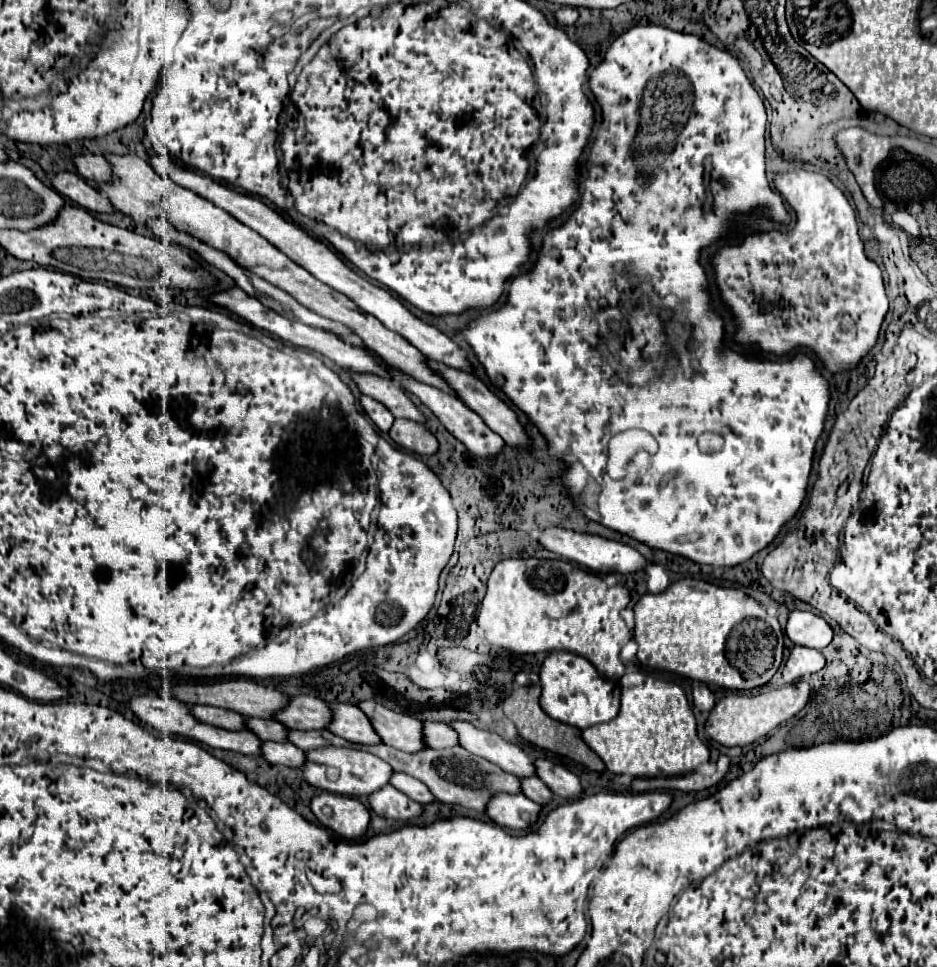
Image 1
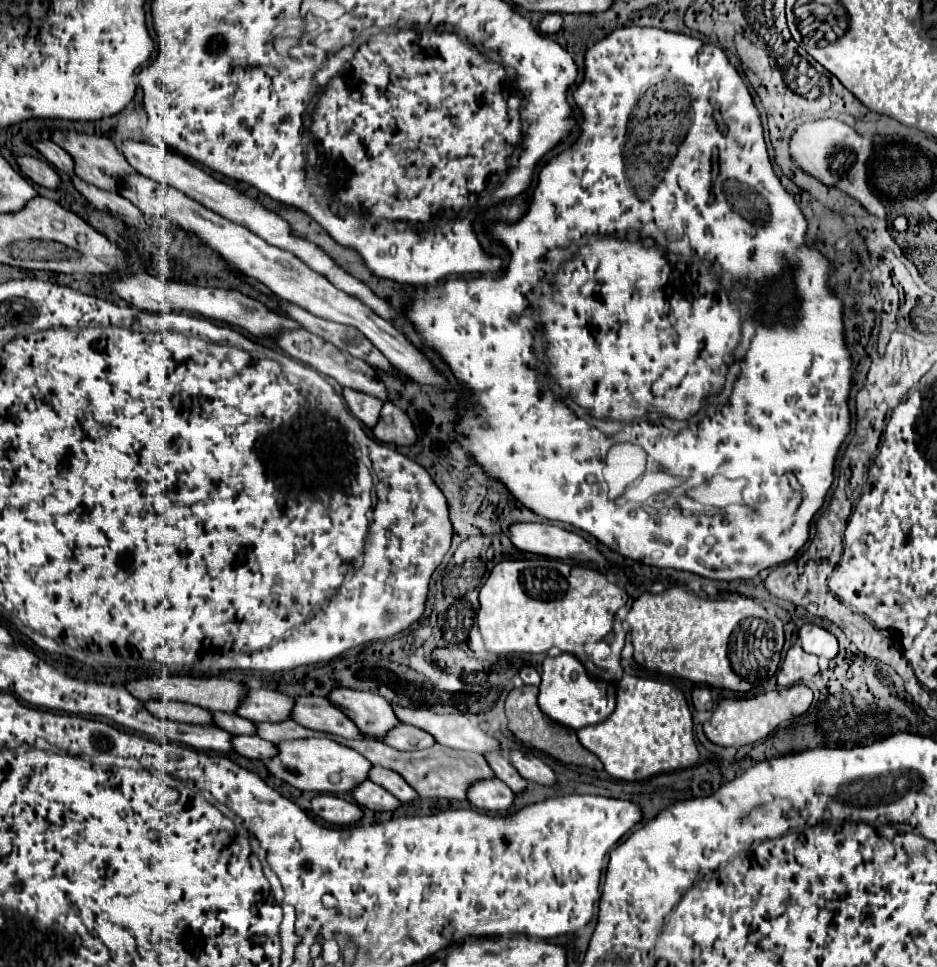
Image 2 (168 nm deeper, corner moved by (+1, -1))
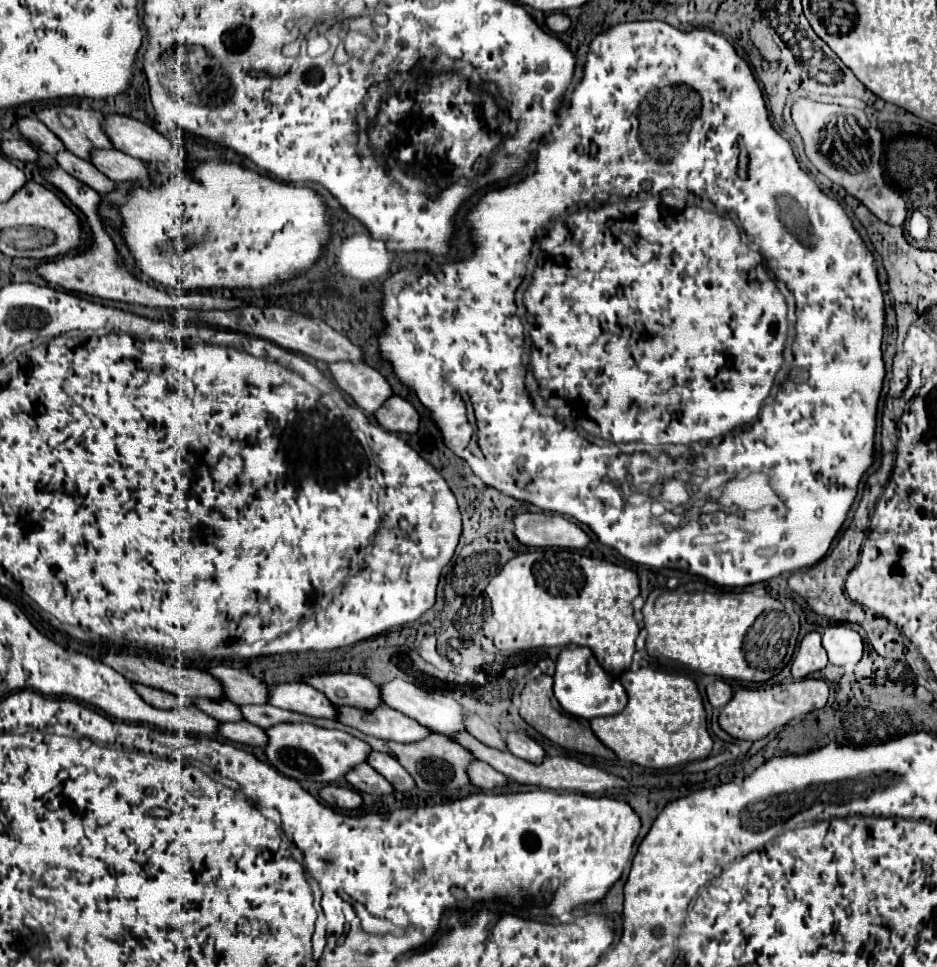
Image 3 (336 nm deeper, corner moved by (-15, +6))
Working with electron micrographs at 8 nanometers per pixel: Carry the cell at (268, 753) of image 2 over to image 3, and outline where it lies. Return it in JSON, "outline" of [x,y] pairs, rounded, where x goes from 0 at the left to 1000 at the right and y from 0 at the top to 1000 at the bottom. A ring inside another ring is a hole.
{"outline":[[[263,745],[235,747],[233,749],[233,759],[241,765],[256,767],[256,769],[267,769],[267,771],[282,771],[284,763],[286,763],[286,761],[282,761],[282,755],[277,755],[275,751],[271,751]]]}

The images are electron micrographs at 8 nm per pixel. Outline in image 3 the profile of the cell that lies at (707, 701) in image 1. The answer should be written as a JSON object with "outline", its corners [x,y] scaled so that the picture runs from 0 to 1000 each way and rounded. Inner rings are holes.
{"outline":[[[762,703],[760,707],[753,709],[753,720],[756,720],[756,726],[760,728],[760,732],[771,732],[779,726],[781,722],[781,711],[773,705],[773,703]]]}

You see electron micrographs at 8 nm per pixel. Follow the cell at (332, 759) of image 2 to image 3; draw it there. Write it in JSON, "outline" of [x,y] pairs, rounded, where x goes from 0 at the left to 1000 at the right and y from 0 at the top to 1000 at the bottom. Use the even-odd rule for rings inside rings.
{"outline":[[[301,747],[290,753],[284,753],[282,757],[286,761],[286,767],[282,774],[286,788],[299,800],[314,805],[314,807],[333,807],[333,809],[344,809],[344,811],[363,809],[374,794],[391,788],[391,782],[395,778],[393,769],[388,769],[386,765],[365,755],[350,755],[350,753],[329,749],[329,747],[320,747],[320,749]]]}

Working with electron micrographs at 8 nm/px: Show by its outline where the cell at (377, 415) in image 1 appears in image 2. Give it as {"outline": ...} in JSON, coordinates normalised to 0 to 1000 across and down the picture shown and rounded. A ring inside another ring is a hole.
{"outline":[[[367,402],[367,413],[374,421],[374,425],[378,427],[378,431],[382,431],[391,442],[399,442],[406,435],[406,423],[408,423],[408,415],[395,408],[388,408],[384,404],[376,404],[376,402]]]}

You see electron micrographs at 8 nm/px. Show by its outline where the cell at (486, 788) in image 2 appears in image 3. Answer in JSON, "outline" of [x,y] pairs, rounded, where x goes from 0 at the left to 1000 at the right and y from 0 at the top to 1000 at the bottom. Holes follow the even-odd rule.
{"outline":[[[506,786],[502,788],[499,792],[499,805],[506,813],[510,815],[517,815],[517,817],[525,817],[525,815],[536,815],[542,805],[534,798],[529,798],[523,790],[519,788],[512,788],[512,786]]]}

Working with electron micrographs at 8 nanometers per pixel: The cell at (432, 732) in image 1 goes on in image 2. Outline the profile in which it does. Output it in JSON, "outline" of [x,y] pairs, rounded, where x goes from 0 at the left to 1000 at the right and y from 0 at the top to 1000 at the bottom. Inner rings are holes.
{"outline":[[[427,750],[423,752],[423,756],[418,756],[418,760],[414,760],[414,764],[406,764],[408,768],[412,766],[416,772],[423,772],[427,777],[446,777],[446,775],[455,775],[461,772],[465,768],[465,764],[461,760],[457,760],[457,756],[448,754],[448,752],[440,752],[440,750]]]}

